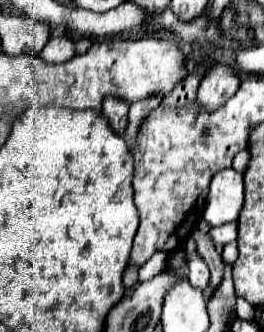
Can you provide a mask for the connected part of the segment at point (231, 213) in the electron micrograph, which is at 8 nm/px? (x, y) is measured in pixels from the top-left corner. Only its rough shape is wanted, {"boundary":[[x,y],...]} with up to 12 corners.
{"boundary":[[219,170],[203,218],[211,226],[237,220],[243,174]]}

